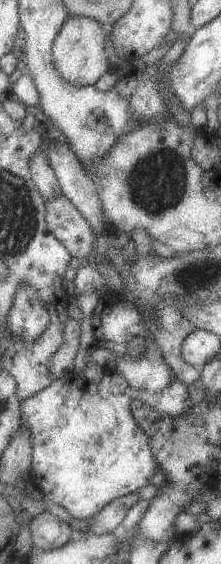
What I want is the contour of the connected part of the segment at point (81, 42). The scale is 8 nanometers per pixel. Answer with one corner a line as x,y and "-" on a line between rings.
70,17
68,23
61,28
53,46
53,64
65,77
67,82
75,86
91,86
107,72
111,73
109,60
105,55
105,32
107,27
101,21
89,17

